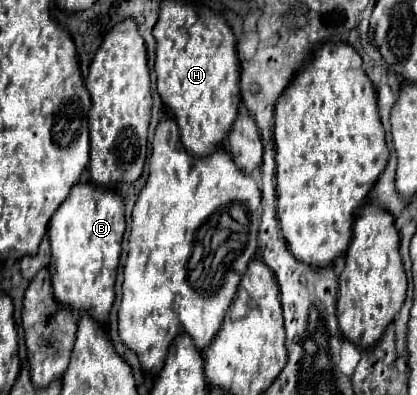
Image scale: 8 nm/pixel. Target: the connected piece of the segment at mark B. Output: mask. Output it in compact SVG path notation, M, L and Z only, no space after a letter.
M79 182L67 200L57 208L49 222L51 240L51 284L57 302L67 304L75 312L89 312L101 324L107 320L115 298L115 274L121 256L121 240L125 234L125 202L123 198L91 182Z

